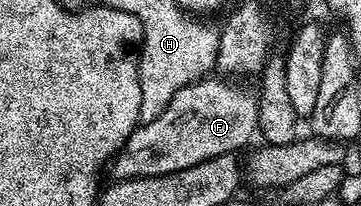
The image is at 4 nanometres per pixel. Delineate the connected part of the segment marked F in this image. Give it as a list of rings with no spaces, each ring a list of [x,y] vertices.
[[[202,78],[194,84],[183,86],[175,98],[155,118],[146,124],[138,123],[136,130],[127,138],[124,148],[120,148],[111,161],[114,181],[134,180],[148,176],[170,176],[179,170],[187,170],[187,166],[195,166],[199,162],[207,162],[211,158],[219,158],[230,154],[240,153],[240,148],[252,136],[258,135],[257,119],[259,106],[257,96],[249,93],[247,89],[240,88],[240,83],[229,78]]]

